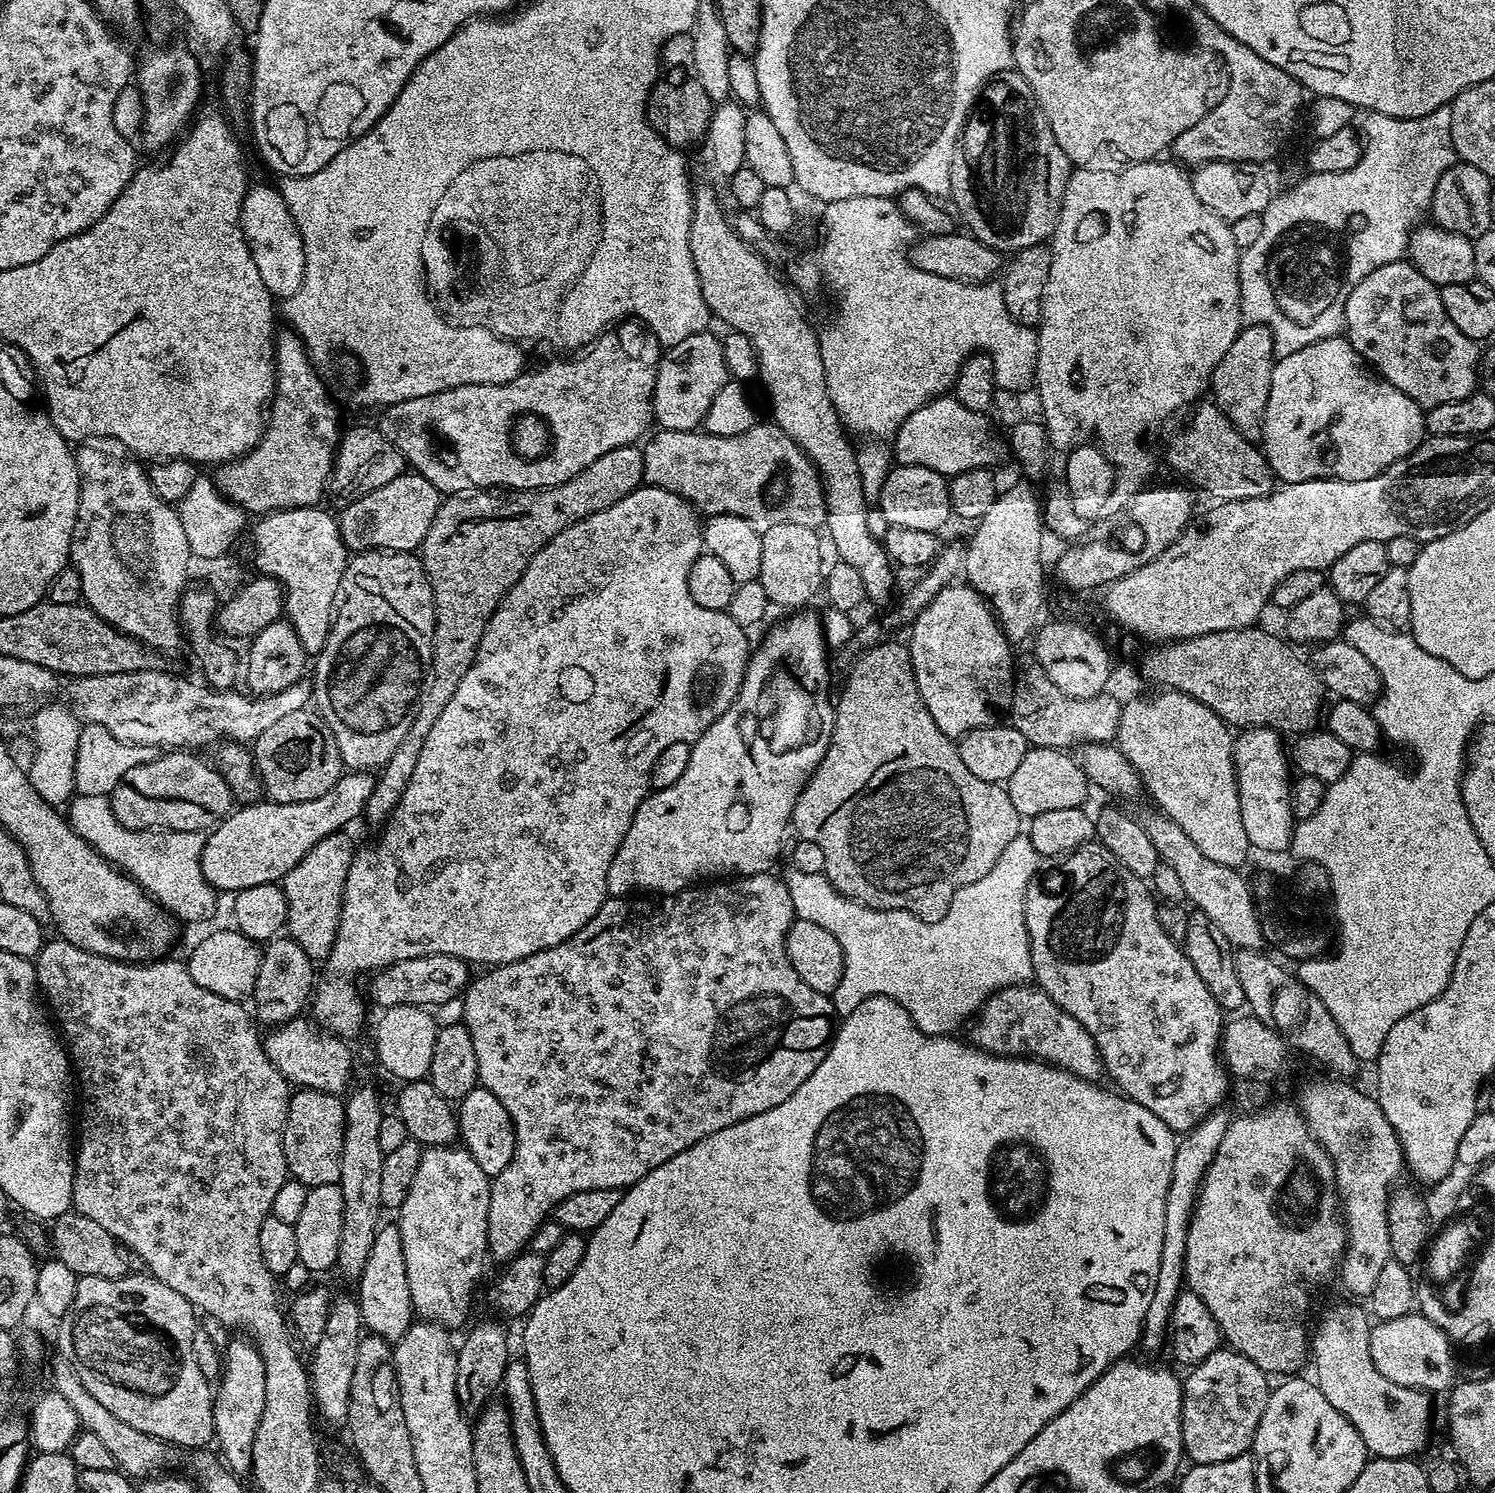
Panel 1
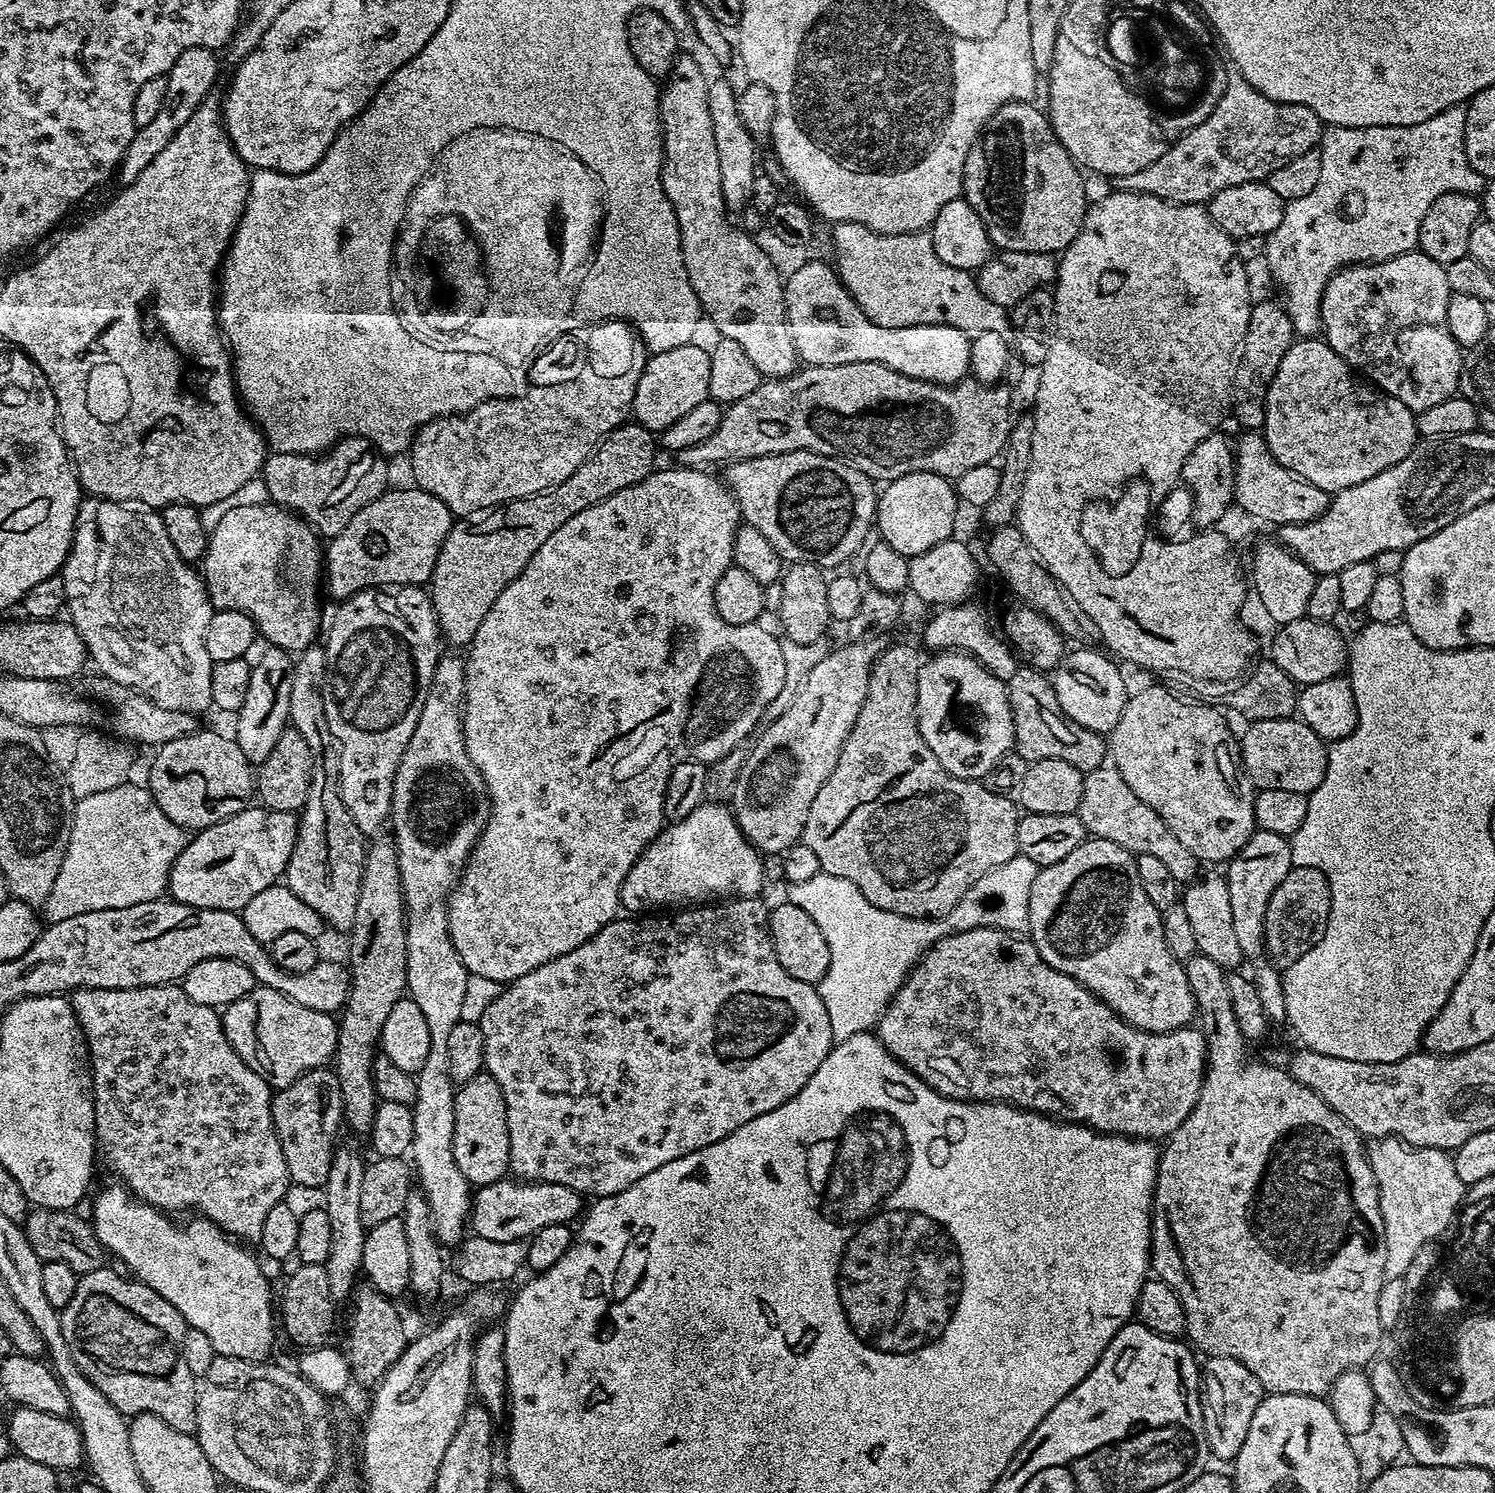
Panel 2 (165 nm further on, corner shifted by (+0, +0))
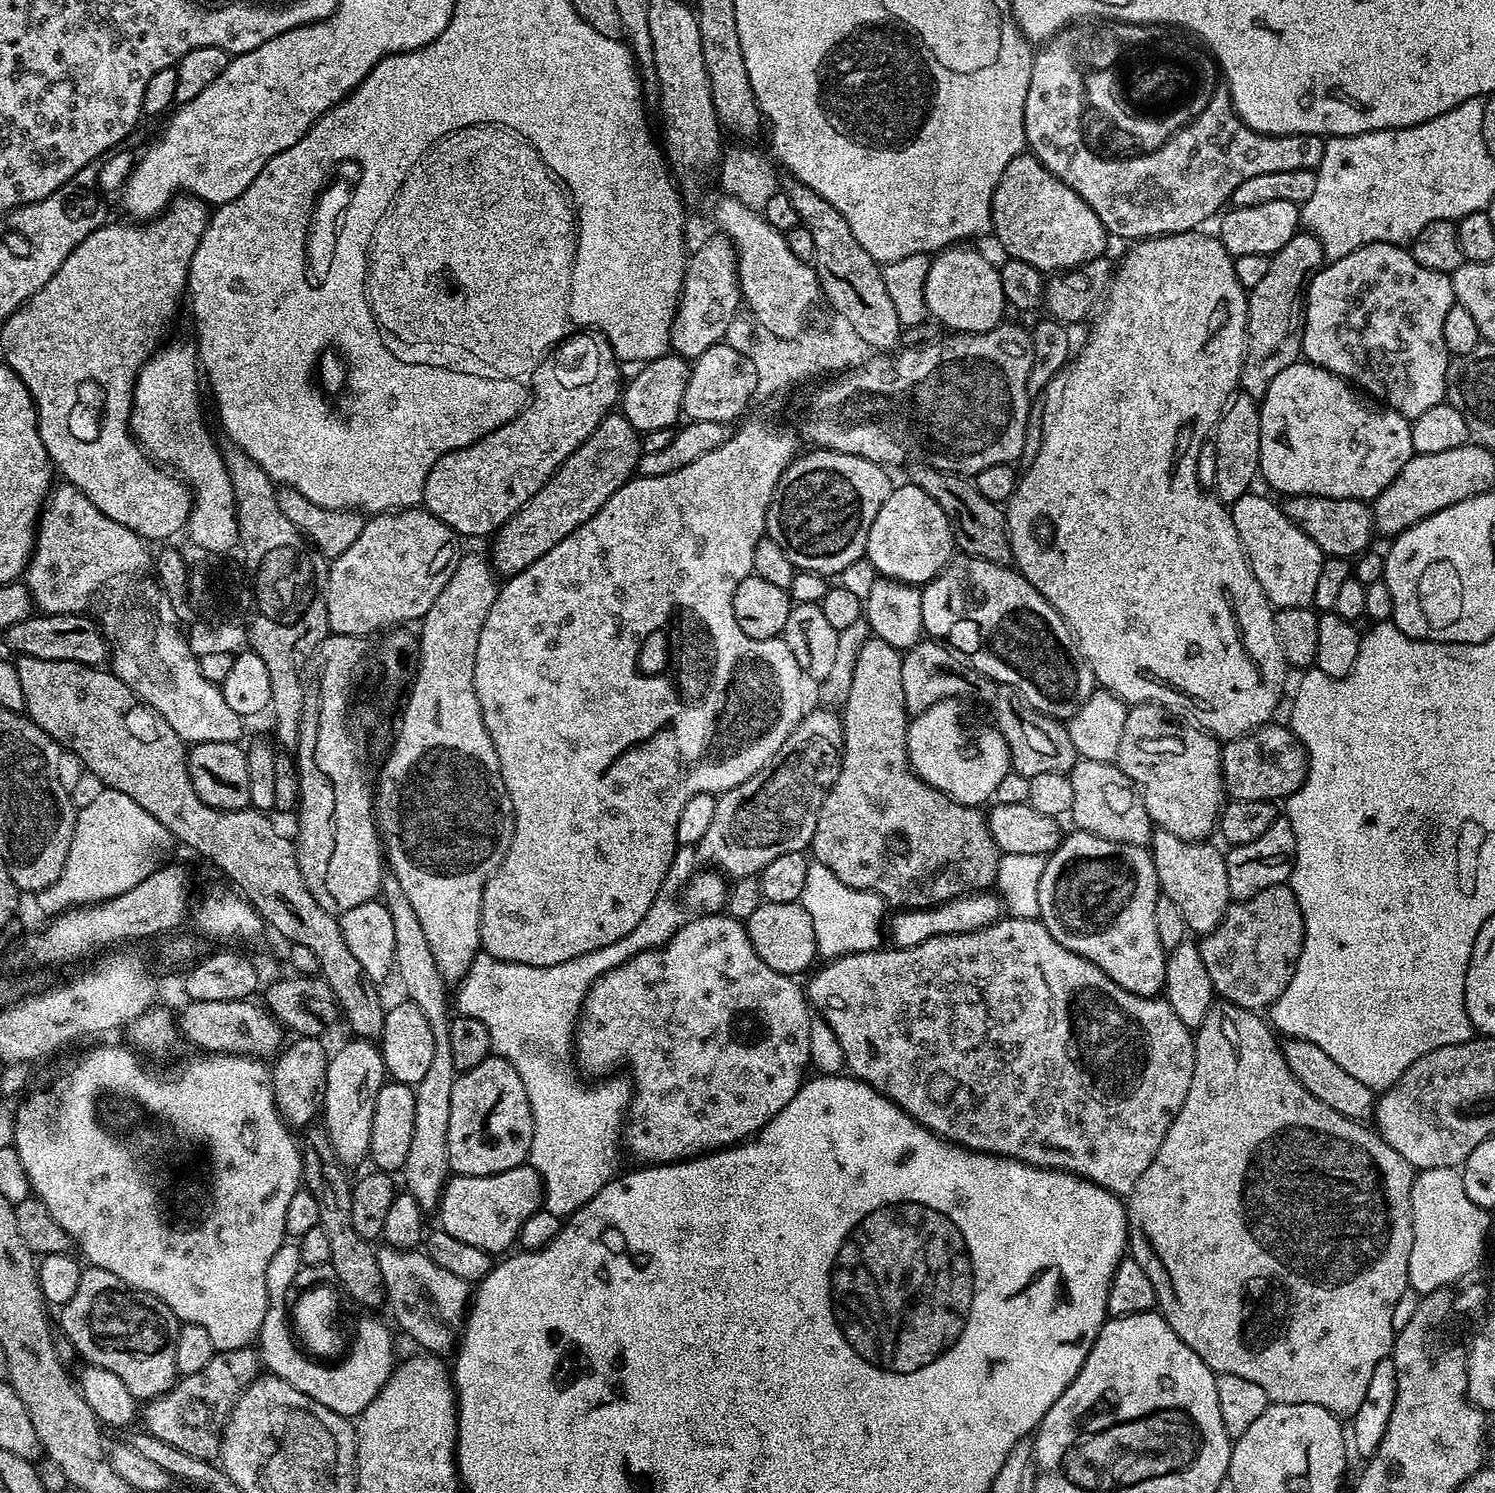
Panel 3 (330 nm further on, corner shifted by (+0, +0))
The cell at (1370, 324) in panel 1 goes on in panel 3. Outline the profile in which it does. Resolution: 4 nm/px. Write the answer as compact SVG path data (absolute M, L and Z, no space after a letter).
M1367 244L1350 254L1346 258L1338 258L1325 263L1309 279L1306 285L1306 299L1304 300L1304 337L1302 338L1303 359L1309 364L1317 364L1326 370L1330 370L1335 376L1342 376L1351 382L1357 389L1363 390L1369 397L1383 402L1387 407L1393 408L1398 414L1402 414L1408 421L1418 418L1430 406L1438 406L1446 400L1446 374L1450 363L1450 353L1446 350L1446 338L1442 338L1442 325L1446 323L1446 313L1456 303L1452 277L1447 272L1438 270L1426 270L1413 258L1407 247L1399 244Z

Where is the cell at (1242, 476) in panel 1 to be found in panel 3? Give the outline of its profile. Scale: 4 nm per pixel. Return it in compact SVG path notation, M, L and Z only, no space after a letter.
M1289 496L1282 507L1309 538L1320 547L1325 557L1355 558L1369 547L1374 537L1371 507L1365 501L1350 498L1326 498L1325 496Z

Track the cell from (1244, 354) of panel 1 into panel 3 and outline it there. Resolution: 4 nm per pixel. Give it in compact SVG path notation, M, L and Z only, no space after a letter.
M1301 230L1282 246L1282 250L1275 252L1270 258L1270 267L1262 277L1262 282L1254 286L1248 292L1248 331L1246 333L1246 343L1244 345L1244 364L1240 367L1239 387L1243 395L1254 398L1256 401L1264 399L1266 390L1270 390L1270 382L1286 370L1286 366L1294 366L1302 356L1304 347L1302 338L1304 337L1304 300L1302 293L1310 277L1325 263L1324 251L1320 245L1320 239L1313 232Z

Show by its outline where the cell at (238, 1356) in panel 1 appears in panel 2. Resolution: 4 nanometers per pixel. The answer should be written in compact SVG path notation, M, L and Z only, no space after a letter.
M112 1182L109 1188L104 1188L97 1194L96 1205L92 1208L92 1216L90 1215L90 1223L96 1229L96 1236L105 1249L111 1255L113 1252L141 1284L162 1294L162 1298L166 1298L166 1302L170 1302L170 1306L174 1306L174 1310L182 1314L190 1328L202 1330L202 1334L210 1338L216 1355L233 1356L249 1362L267 1361L272 1352L274 1292L268 1289L268 1280L256 1261L257 1253L252 1253L248 1249L251 1247L237 1242L214 1222L203 1218L192 1219L196 1220L179 1224L176 1221L179 1219L133 1196L119 1182Z

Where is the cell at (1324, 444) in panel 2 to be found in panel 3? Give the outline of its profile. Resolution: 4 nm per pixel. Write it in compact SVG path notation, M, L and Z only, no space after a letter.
M1297 362L1294 366L1286 366L1274 382L1270 382L1270 390L1266 390L1264 399L1259 401L1260 405L1260 470L1259 475L1276 492L1281 492L1281 497L1289 496L1325 496L1326 498L1350 498L1351 500L1362 500L1371 502L1394 482L1394 478L1410 462L1414 455L1412 451L1412 426L1410 421L1402 414L1398 414L1393 408L1381 406L1375 399L1361 394L1355 387L1350 386L1349 381L1342 376L1335 376L1330 370L1326 370L1317 364Z

